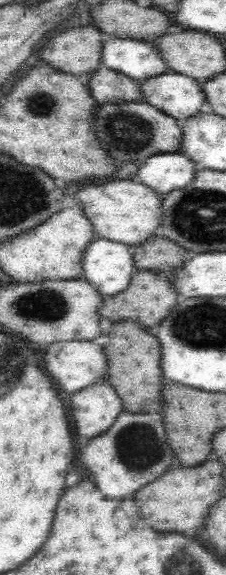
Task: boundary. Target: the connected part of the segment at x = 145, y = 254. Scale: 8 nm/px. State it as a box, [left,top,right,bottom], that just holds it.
[130,233,188,274]

